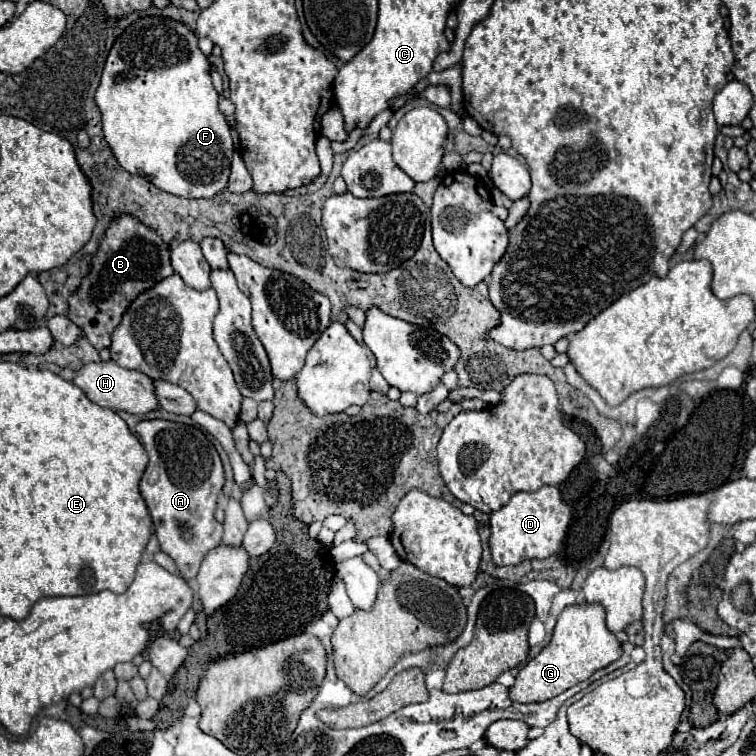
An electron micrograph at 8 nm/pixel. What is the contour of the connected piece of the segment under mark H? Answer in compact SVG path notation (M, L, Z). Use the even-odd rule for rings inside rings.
M114 360L108 362L94 362L94 364L84 364L78 372L78 376L74 378L74 384L78 384L84 394L98 406L110 408L114 412L126 410L130 414L148 414L156 408L160 408L158 398L154 394L154 382L152 378L148 378L146 374L138 372L138 370L128 370L118 366Z

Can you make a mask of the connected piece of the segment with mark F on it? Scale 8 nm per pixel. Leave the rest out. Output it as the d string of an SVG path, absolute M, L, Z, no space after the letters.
M146 16L132 22L114 42L96 90L102 130L116 160L132 174L146 176L164 192L182 198L212 198L228 186L234 144L230 126L218 110L218 92L208 74L210 62L198 48L194 30L172 18Z

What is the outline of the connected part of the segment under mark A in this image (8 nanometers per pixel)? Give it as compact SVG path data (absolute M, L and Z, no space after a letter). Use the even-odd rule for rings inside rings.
M142 420L136 432L150 456L150 465L140 480L140 492L148 504L156 526L162 552L166 552L178 566L186 580L196 578L204 556L222 544L222 524L216 522L216 500L224 486L224 468L214 444L200 428L168 420ZM152 466L160 466L158 482L150 484L148 474Z

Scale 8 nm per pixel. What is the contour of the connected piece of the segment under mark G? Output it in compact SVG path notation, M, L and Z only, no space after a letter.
M582 602L566 606L558 616L550 644L520 668L516 684L510 688L510 698L514 702L550 700L574 684L590 678L596 670L612 664L620 656L622 646L614 632L610 632L606 626L606 610L602 604Z

